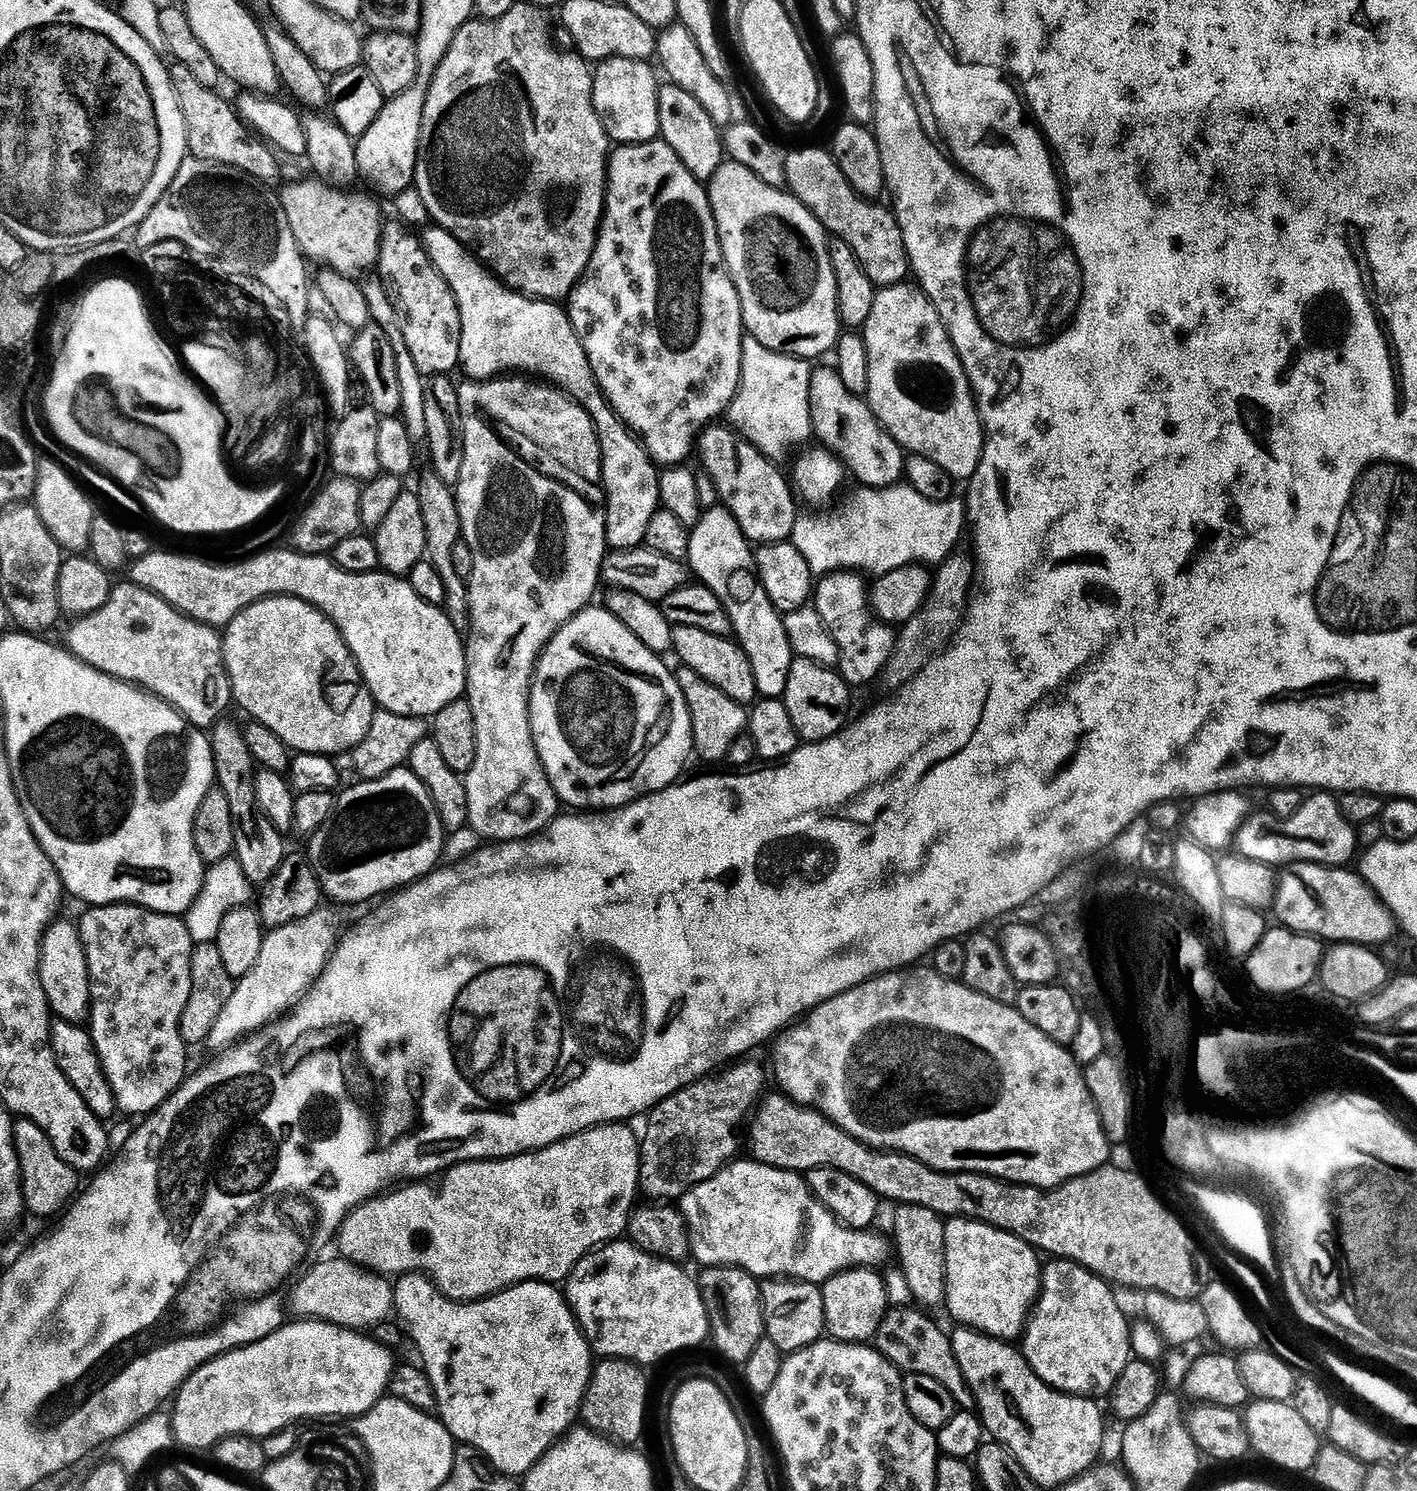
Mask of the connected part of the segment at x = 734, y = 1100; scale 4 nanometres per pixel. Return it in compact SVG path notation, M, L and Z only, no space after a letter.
M741 1059L719 1074L697 1080L647 1113L648 1129L640 1140L640 1192L648 1195L649 1201L679 1201L691 1188L714 1178L737 1159L742 1129L764 1088L764 1068L752 1059Z

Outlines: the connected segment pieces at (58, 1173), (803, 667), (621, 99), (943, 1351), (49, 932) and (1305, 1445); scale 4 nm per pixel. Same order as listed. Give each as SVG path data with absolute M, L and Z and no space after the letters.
M20 1118L14 1124L16 1133L16 1153L20 1163L20 1181L24 1191L24 1207L36 1216L59 1217L71 1205L77 1195L76 1169L70 1167L62 1158L58 1158L58 1150L50 1142L50 1138L34 1122Z
M793 659L782 699L786 710L790 710L790 719L794 721L794 730L798 730L801 741L817 744L819 740L840 733L850 720L848 707L852 704L852 692L839 671L818 662Z
M615 56L612 60L603 61L595 69L592 78L592 97L594 106L604 123L604 132L609 141L617 145L622 144L645 144L660 136L660 85L656 80L656 72L651 63L642 60L627 60Z
M910 1306L889 1309L874 1341L876 1350L903 1373L927 1374L937 1379L953 1395L959 1409L975 1411L976 1400L954 1356L951 1337L927 1316L927 1313Z
M63 918L57 919L46 930L40 947L40 977L53 1017L71 1024L84 1024L89 1019L92 1010L90 970L80 929L73 921L71 924Z
M1257 1399L1243 1413L1248 1439L1254 1452L1292 1472L1311 1471L1322 1447L1319 1433L1313 1430L1293 1403Z

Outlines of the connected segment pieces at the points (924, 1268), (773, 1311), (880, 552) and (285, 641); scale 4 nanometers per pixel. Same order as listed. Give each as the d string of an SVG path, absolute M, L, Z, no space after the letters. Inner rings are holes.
M901 1204L895 1209L892 1216L892 1236L894 1241L894 1256L900 1259L898 1269L906 1278L910 1286L910 1294L913 1301L921 1309L941 1307L944 1304L946 1294L946 1230L945 1221L934 1210L926 1210L926 1206L914 1206L913 1204Z
M768 1278L760 1285L764 1307L764 1334L778 1350L791 1354L806 1346L816 1344L825 1335L826 1306L824 1289L795 1278Z
M909 484L892 485L886 488L861 487L858 490L859 491L854 498L852 512L842 512L839 514L839 516L834 518L830 518L828 516L804 516L804 514L797 517L794 530L792 531L792 538L790 543L792 543L792 545L797 548L798 552L804 556L804 560L808 562L813 577L819 578L821 576L828 576L830 573L834 573L836 571L860 569L865 575L868 575L872 578L877 578L879 576L884 576L896 569L902 569L902 567L910 565L938 566L942 564L942 562L944 562L948 557L950 557L950 555L957 549L955 546L959 542L963 530L965 533L968 524L967 505L961 497L959 499L958 496L953 496L946 501L930 500L928 498L924 498L922 494L919 494Z
M270 596L266 600L259 600L244 608L232 619L226 626L223 633L224 641L224 665L228 671L228 677L232 683L232 699L244 712L252 715L251 719L262 726L270 726L278 738L288 745L293 753L299 754L322 754L333 758L340 758L340 755L351 753L366 738L370 730L370 722L374 722L374 714L378 711L378 705L373 700L370 690L364 685L364 679L360 673L360 667L357 666L356 660L352 657L352 652L346 646L342 634L336 628L336 623L331 618L319 612L313 604L308 604L305 600L300 600L296 596Z

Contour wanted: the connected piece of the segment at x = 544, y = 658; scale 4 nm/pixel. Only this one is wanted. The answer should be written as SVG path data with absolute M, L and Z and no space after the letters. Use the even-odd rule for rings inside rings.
M589 606L583 612L577 612L571 620L567 620L554 634L554 638L544 648L536 662L536 675L532 678L532 695L530 702L530 722L532 723L532 737L540 755L542 766L550 778L556 791L557 801L569 804L572 810L615 810L633 804L641 796L648 796L651 792L660 792L677 783L685 775L684 767L688 759L693 759L692 723L690 710L686 706L686 698L682 698L682 690L678 686L673 669L663 664L657 653L646 650L640 639L631 632L616 616L609 612L607 607Z

